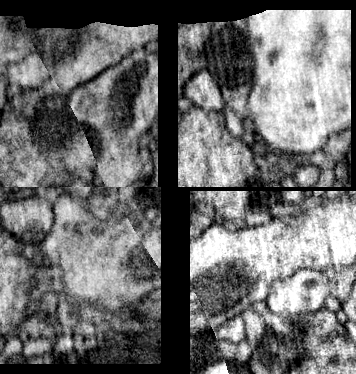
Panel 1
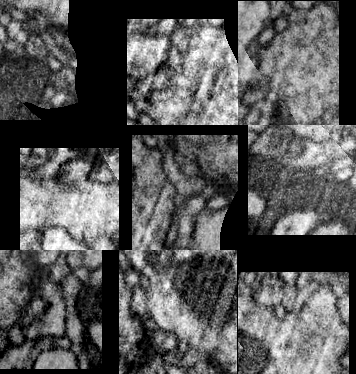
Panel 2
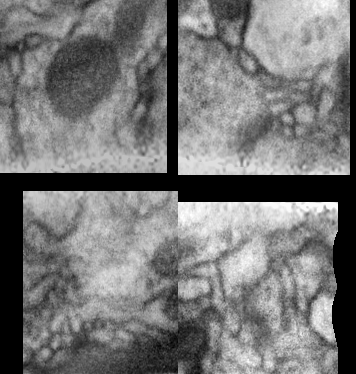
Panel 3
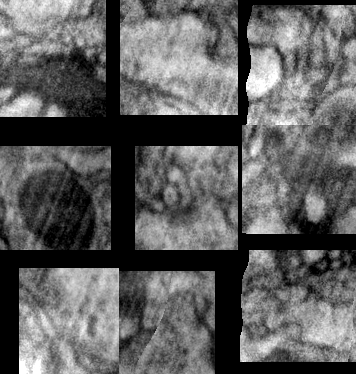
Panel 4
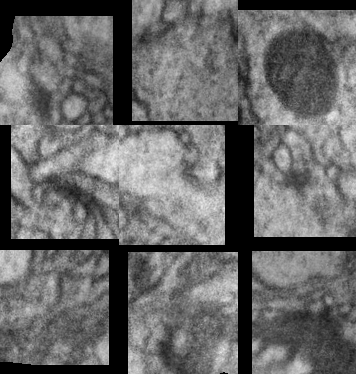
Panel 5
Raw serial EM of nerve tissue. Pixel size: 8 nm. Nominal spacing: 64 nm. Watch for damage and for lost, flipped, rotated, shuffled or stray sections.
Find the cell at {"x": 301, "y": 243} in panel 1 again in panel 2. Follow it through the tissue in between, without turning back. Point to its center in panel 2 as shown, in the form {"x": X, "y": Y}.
{"x": 280, "y": 357}

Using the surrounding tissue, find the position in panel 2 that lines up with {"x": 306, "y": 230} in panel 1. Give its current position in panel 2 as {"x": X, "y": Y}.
{"x": 54, "y": 189}

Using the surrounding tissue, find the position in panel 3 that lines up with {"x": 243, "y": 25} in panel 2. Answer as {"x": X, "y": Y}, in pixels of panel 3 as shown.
{"x": 270, "y": 53}

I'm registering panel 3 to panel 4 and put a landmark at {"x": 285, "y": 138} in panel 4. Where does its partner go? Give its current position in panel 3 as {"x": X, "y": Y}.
{"x": 202, "y": 314}

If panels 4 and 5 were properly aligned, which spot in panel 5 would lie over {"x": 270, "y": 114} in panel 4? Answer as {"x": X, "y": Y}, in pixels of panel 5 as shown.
{"x": 16, "y": 298}

